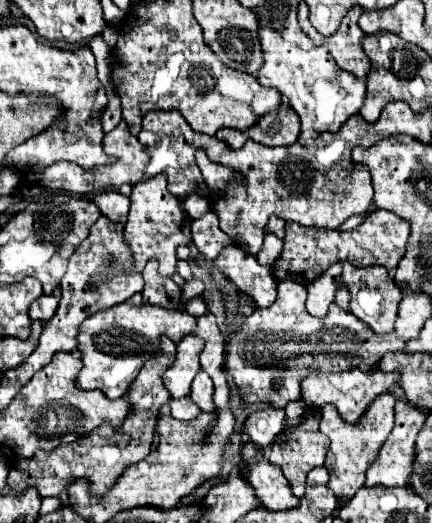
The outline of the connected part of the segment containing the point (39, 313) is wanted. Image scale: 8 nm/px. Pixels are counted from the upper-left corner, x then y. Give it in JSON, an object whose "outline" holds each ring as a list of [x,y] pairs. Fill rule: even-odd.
{"outline":[[[41,294],[41,296],[31,304],[31,308],[29,308],[31,320],[43,320],[43,322],[47,322],[47,320],[55,314],[57,304],[59,304],[59,298],[55,298],[53,294],[51,294],[51,296]]]}

